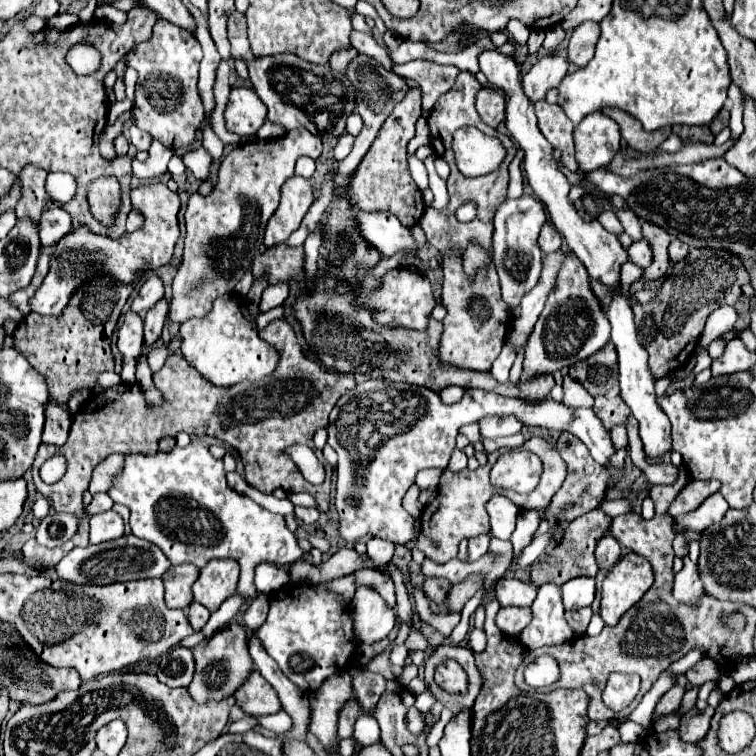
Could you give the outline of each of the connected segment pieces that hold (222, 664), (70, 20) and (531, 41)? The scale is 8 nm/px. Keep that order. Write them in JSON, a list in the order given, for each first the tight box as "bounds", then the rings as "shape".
[{"bounds":[187,625,255,703],"shape":[[[227,625],[219,629],[219,633],[211,635],[209,639],[201,641],[199,645],[191,647],[195,657],[195,673],[193,681],[187,687],[189,695],[197,703],[209,703],[209,701],[223,701],[243,685],[243,681],[249,677],[249,673],[255,669],[253,659],[247,651],[247,635],[241,625]]]},{"bounds":[49,13,81,29],"shape":[[[61,13],[61,15],[55,15],[51,21],[49,21],[49,27],[55,27],[55,29],[67,29],[67,27],[73,27],[75,23],[81,23],[77,15],[71,15],[71,13]]]},{"bounds":[528,29,545,54],"shape":[[[533,29],[531,30],[529,39],[528,39],[528,53],[533,54],[542,46],[542,43],[545,39],[545,32],[543,30]]]}]

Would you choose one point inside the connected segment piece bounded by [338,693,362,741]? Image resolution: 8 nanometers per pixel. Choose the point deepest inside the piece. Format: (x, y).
(348, 715)

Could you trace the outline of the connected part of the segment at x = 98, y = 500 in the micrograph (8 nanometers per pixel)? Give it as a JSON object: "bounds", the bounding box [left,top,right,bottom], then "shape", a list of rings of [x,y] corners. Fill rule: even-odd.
{"bounds":[87,493,113,513],"shape":[[[97,493],[91,501],[91,505],[87,507],[87,513],[99,513],[99,511],[109,511],[113,507],[113,501],[107,493]]]}

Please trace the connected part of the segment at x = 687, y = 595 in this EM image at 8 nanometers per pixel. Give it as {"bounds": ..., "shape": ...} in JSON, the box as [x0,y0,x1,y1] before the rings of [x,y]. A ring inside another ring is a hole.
{"bounds":[673,555,703,605],"shape":[[[689,555],[683,557],[683,569],[675,575],[675,587],[673,587],[673,595],[677,601],[685,603],[685,605],[695,605],[697,599],[703,595],[703,583],[699,579],[699,571],[697,565],[689,559]]]}

